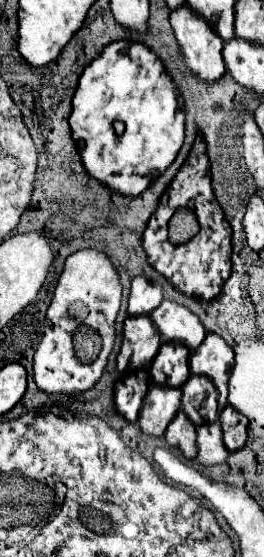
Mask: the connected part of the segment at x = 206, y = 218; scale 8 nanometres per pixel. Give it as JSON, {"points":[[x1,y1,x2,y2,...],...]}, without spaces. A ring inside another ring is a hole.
{"points":[[179,172,171,180,167,194,165,194,165,204,159,204,157,212,151,216,145,234,143,234,143,248,147,252,149,264,161,272,171,284,175,284,177,290,185,292,187,296,201,296,201,300,213,300,221,288,223,282,231,274,231,226,213,194,211,182,207,178,199,178,199,184,195,192,181,192,179,196],[181,206,191,206,195,208,195,214,199,216,201,230,197,236,193,236,187,244,173,244,167,238,167,222,179,210]]}

